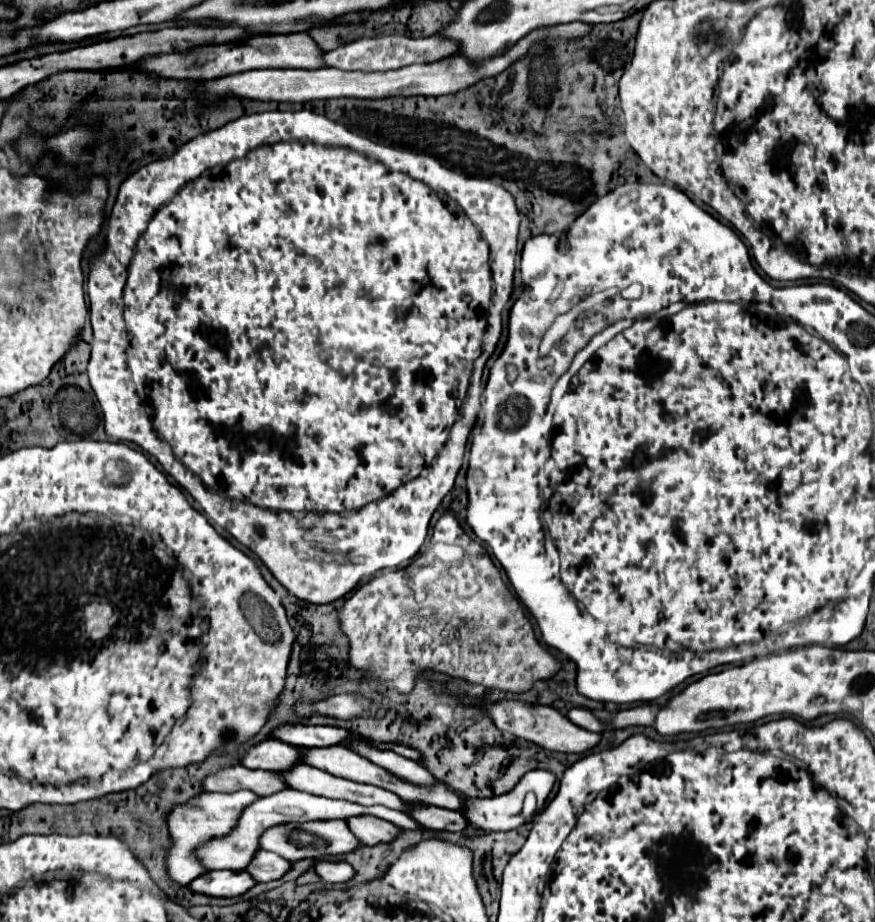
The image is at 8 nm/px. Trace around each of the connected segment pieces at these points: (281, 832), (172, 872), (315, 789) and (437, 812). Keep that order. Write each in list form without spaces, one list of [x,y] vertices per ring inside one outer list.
[[[331,820],[331,822],[303,822],[303,824],[287,824],[287,826],[275,826],[275,830],[267,830],[263,834],[263,850],[275,852],[291,862],[309,858],[309,860],[323,860],[329,856],[341,856],[355,852],[361,848],[363,842],[349,830],[347,822],[343,820]]]
[[[239,790],[239,792],[231,792],[231,794],[203,792],[203,794],[199,794],[199,798],[195,798],[195,806],[187,806],[187,810],[177,806],[177,810],[173,810],[167,816],[167,826],[169,826],[169,834],[171,834],[171,848],[167,852],[167,872],[169,872],[169,876],[175,882],[187,886],[195,878],[199,878],[199,874],[207,874],[209,870],[197,858],[197,850],[213,838],[229,836],[231,830],[237,826],[241,812],[259,798],[261,796],[253,794],[251,790]]]
[[[309,764],[295,766],[295,770],[291,770],[291,774],[283,774],[283,780],[289,784],[289,788],[303,790],[303,792],[323,796],[323,798],[349,800],[349,802],[363,804],[363,806],[381,804],[381,806],[387,806],[387,808],[399,810],[399,812],[409,810],[409,806],[397,794],[393,794],[389,790],[351,782],[351,780],[339,778],[339,776],[333,776],[329,772],[323,772],[319,768],[313,768]]]
[[[411,806],[409,812],[421,826],[431,830],[449,830],[449,832],[463,832],[469,824],[467,818],[459,812],[431,808],[431,806]]]

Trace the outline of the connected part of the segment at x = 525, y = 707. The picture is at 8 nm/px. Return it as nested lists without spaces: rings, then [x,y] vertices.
[[[503,700],[503,702],[495,702],[495,704],[483,702],[483,710],[489,712],[491,718],[495,718],[495,726],[499,730],[511,732],[525,740],[531,740],[537,746],[543,746],[553,752],[587,752],[601,742],[601,734],[575,726],[569,718],[561,716],[551,706],[533,706],[533,704],[519,702],[519,700]]]

